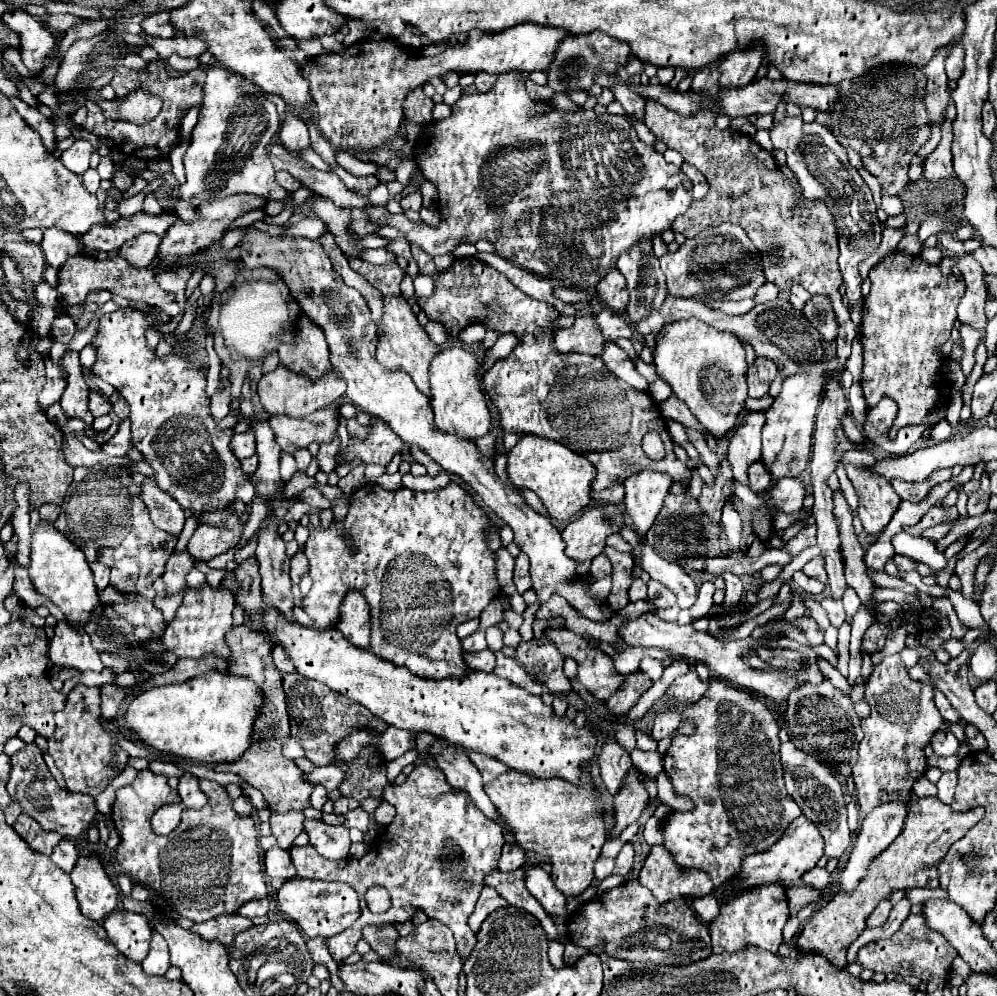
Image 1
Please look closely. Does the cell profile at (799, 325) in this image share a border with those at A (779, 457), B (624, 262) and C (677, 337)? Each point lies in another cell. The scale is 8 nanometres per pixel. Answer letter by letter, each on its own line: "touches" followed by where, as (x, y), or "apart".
A: touches (804, 370)
B: touches (650, 311)
C: touches (704, 322)

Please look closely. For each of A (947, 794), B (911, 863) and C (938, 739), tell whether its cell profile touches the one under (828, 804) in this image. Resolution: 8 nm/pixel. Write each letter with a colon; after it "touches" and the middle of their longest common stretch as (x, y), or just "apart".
A: apart
B: apart
C: apart

